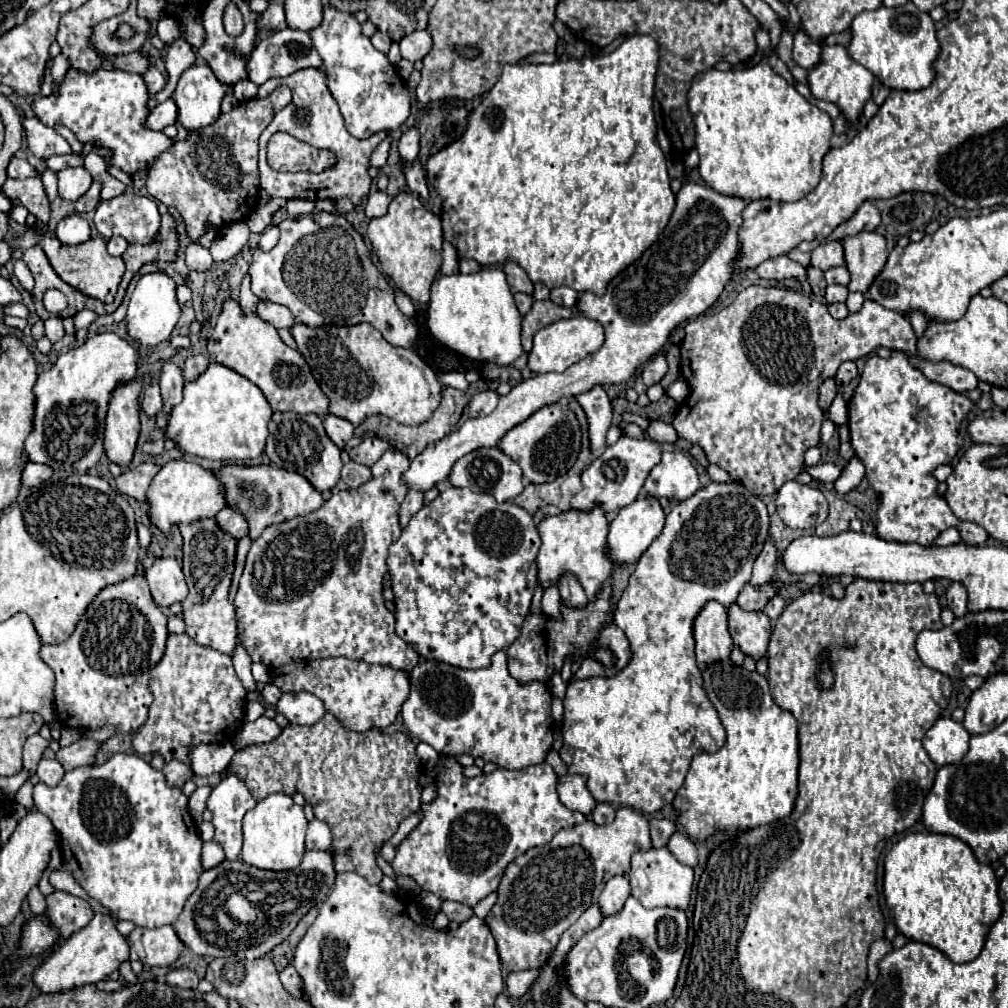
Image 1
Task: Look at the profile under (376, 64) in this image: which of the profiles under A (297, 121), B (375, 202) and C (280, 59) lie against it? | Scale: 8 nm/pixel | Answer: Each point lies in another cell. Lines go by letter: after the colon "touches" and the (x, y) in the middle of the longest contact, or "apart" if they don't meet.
A: touches (342, 114)
B: apart
C: touches (315, 49)

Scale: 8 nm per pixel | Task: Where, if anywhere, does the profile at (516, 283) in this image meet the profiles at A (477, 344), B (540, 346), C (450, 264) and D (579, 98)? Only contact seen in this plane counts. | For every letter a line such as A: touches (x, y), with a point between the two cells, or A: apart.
A: touches (507, 282)
B: apart
C: apart
D: touches (521, 268)

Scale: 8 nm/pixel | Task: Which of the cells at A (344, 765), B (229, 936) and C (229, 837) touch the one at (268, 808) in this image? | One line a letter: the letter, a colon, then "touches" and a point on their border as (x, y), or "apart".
A: touches (275, 792)
B: touches (272, 870)
C: touches (242, 830)

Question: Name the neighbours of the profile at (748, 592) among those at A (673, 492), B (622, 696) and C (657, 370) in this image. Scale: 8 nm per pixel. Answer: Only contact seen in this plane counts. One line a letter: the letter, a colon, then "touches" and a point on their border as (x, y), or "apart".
A: apart
B: touches (741, 591)
C: apart

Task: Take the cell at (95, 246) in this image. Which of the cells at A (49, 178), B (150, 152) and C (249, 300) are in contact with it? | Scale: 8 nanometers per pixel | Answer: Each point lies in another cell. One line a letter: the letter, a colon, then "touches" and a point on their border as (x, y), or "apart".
A: apart
B: apart
C: apart

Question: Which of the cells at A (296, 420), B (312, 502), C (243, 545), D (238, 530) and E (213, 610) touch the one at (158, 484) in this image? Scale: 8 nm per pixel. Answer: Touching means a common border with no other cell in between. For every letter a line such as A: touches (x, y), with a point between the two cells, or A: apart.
A: apart
B: touches (220, 487)
C: apart
D: touches (218, 510)
E: touches (195, 521)

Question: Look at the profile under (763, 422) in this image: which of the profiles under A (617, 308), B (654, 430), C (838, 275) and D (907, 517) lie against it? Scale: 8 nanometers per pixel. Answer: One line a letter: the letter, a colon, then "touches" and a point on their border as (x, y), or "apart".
A: touches (693, 317)
B: touches (675, 431)
C: apart
D: touches (924, 374)

